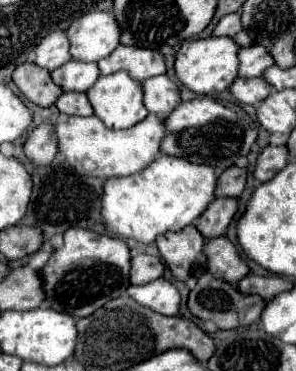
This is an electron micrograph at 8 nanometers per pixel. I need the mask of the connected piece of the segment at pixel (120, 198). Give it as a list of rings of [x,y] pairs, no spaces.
[[[161,155],[141,175],[113,177],[103,189],[103,223],[117,237],[133,237],[141,243],[153,243],[167,231],[179,231],[191,225],[215,199],[217,173],[211,165],[197,165],[181,157]]]

